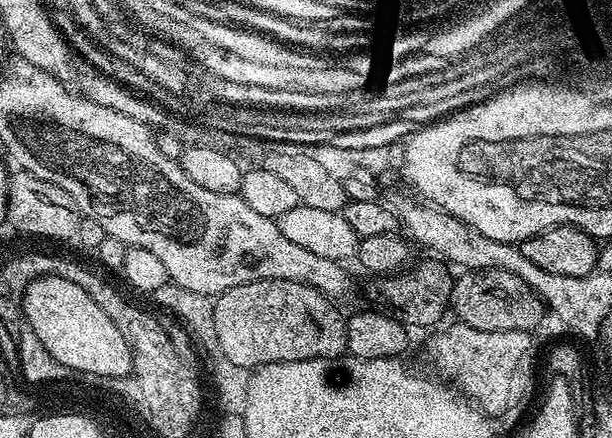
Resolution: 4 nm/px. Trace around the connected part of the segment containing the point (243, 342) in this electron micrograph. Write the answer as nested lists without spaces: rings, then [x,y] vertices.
[[[257,280],[249,284],[237,284],[237,288],[229,288],[224,292],[226,298],[223,298],[219,304],[219,311],[216,314],[218,322],[219,339],[223,343],[223,350],[227,351],[231,359],[237,363],[255,363],[265,361],[275,361],[275,358],[291,358],[293,360],[309,360],[310,358],[341,358],[347,354],[347,324],[344,311],[339,311],[334,301],[327,298],[317,288],[309,284],[301,284],[293,280]]]

